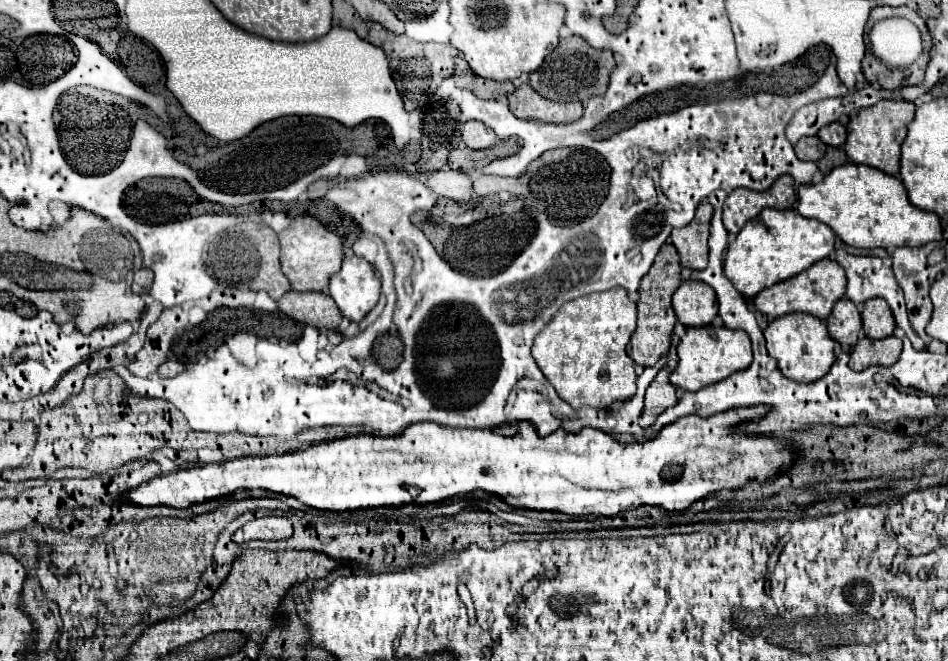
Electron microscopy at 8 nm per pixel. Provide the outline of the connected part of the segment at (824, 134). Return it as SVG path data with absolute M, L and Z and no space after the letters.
M833 122L833 124L829 124L829 126L825 126L825 128L819 130L819 138L821 138L827 146L839 148L839 146L843 146L845 140L847 140L847 130L845 130L843 124Z

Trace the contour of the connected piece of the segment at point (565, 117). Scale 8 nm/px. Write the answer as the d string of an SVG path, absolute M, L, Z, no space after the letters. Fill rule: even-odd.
M529 84L517 88L509 98L509 108L517 118L539 122L573 122L581 116L581 102L553 102L539 96Z

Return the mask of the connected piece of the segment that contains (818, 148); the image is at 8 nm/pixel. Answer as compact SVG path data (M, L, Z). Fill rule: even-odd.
M813 136L813 138L801 138L795 144L795 154L801 160L813 160L813 162L817 162L817 160L823 158L825 150L827 150L827 146L817 136Z

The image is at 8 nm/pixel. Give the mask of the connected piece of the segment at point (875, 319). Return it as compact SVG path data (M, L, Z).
M873 298L873 300L865 302L863 330L865 330L865 336L871 340L883 340L893 334L895 318L885 300Z

